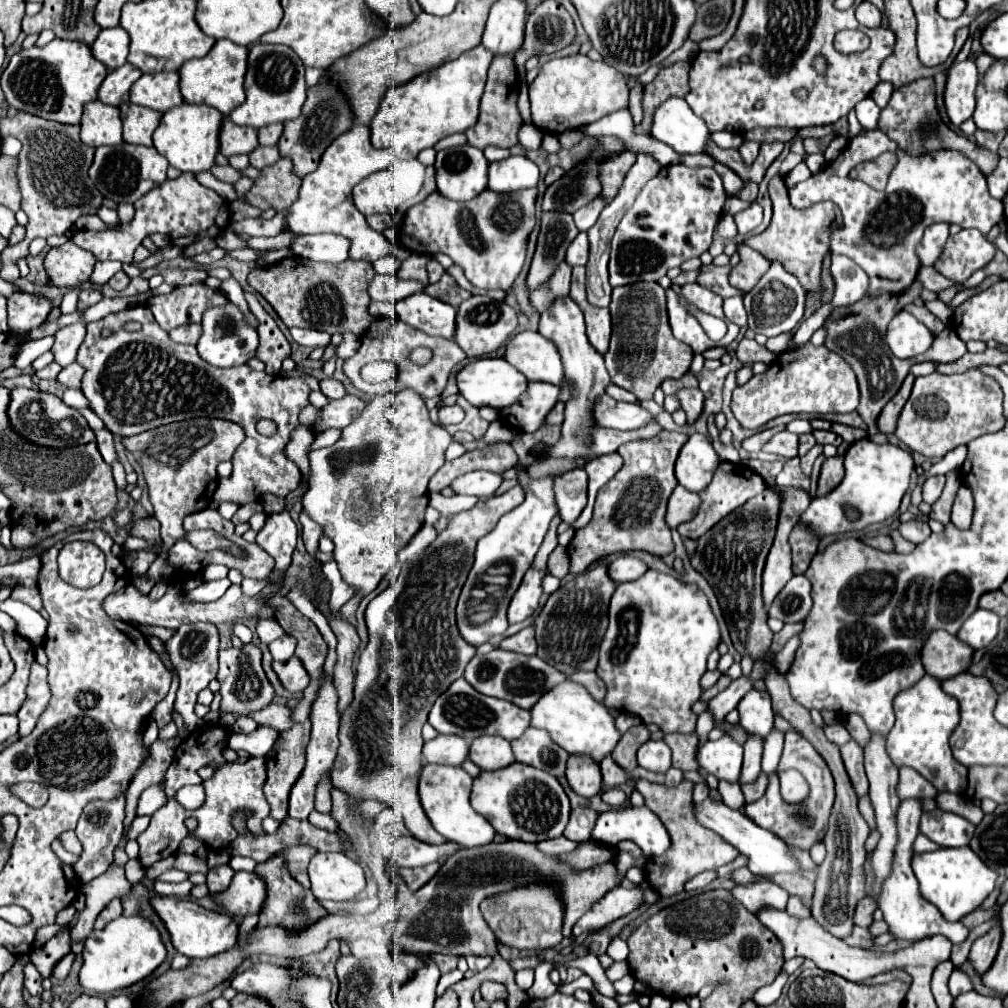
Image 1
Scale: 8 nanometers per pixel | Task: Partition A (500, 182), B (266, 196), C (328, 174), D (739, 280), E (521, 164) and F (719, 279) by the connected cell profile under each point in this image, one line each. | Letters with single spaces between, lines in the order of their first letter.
A E
B
C
D
F

